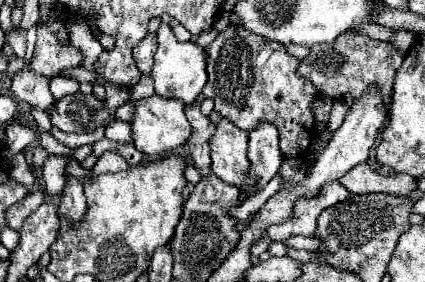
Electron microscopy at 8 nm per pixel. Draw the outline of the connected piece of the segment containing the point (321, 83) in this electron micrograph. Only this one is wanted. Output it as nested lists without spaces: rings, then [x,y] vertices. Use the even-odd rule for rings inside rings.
[[[344,32],[334,40],[334,44],[312,46],[310,54],[300,60],[298,76],[306,76],[322,96],[334,100],[342,100],[346,94],[360,100],[370,88],[376,88],[382,98],[384,114],[388,114],[392,102],[392,80],[402,66],[402,60],[404,54],[392,42],[380,42],[358,32]]]

